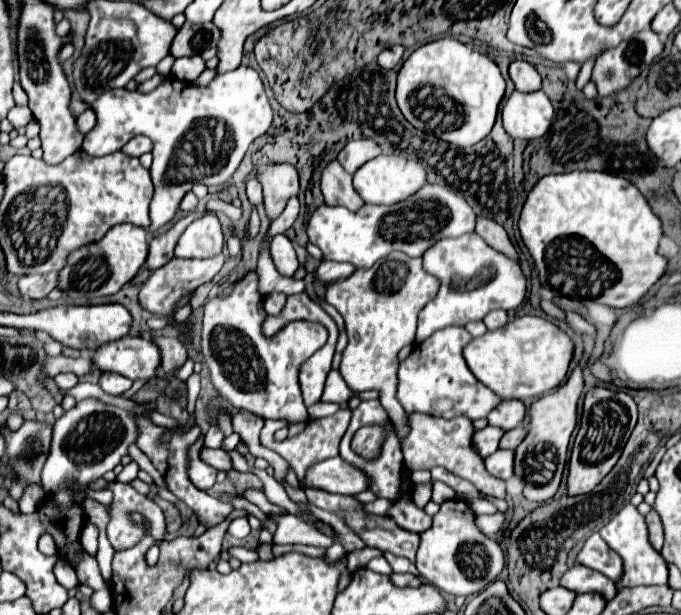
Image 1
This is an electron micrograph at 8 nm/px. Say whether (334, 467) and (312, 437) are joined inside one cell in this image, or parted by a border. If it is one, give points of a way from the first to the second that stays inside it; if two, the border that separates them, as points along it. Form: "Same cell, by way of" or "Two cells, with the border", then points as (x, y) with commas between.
Two cells, with the border (302, 484), (305, 481), (306, 473), (315, 464), (318, 464), (318, 461), (328, 460), (339, 455)

